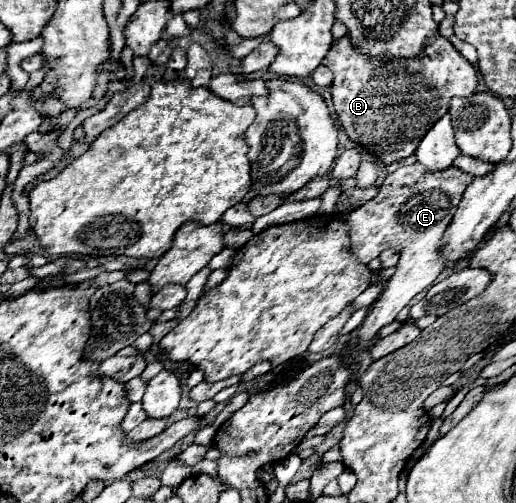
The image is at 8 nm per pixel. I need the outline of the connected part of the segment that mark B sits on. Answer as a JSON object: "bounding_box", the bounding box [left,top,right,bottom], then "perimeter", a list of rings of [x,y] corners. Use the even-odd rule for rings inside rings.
{"bounding_box":[324,35,478,165],"perimeter":[[[348,35],[342,39],[336,39],[328,55],[324,57],[324,63],[328,69],[334,73],[334,83],[332,83],[332,103],[338,115],[340,125],[348,133],[348,137],[362,145],[368,153],[378,157],[382,163],[390,165],[394,161],[400,161],[408,155],[412,155],[420,143],[420,139],[428,133],[432,123],[436,123],[450,107],[452,97],[470,97],[478,89],[478,77],[474,67],[452,47],[448,39],[442,35],[434,35],[428,39],[424,45],[424,51],[412,59],[400,59],[400,57],[372,57],[362,51],[356,51],[352,47],[352,41]],[[392,99],[418,99],[414,103],[400,103],[400,105],[414,105],[414,107],[400,107],[398,113],[380,113],[386,107],[392,107]]]}

